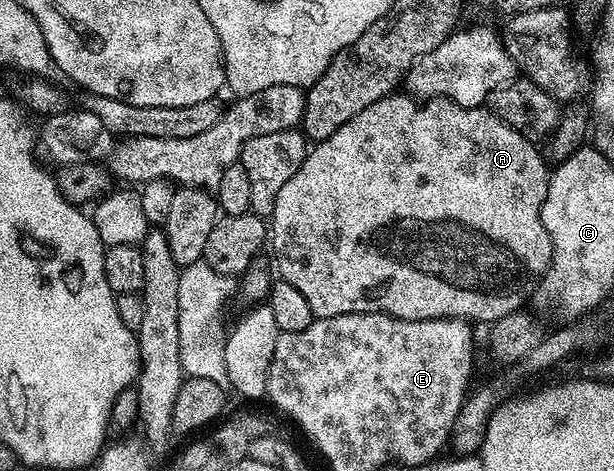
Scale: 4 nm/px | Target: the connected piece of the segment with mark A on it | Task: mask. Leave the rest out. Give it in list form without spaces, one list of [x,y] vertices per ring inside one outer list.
[[[403,92],[388,94],[386,98],[377,100],[377,104],[369,104],[369,108],[357,112],[357,116],[353,116],[353,120],[345,120],[345,124],[341,124],[341,128],[337,128],[337,132],[333,132],[333,136],[314,143],[308,149],[301,168],[297,168],[297,172],[293,172],[293,177],[281,188],[281,192],[277,196],[277,204],[273,204],[273,212],[269,219],[269,250],[271,246],[271,254],[275,257],[275,266],[279,269],[278,277],[282,281],[293,284],[293,288],[297,288],[297,292],[301,292],[301,296],[305,296],[305,301],[308,302],[309,308],[313,308],[316,318],[332,318],[346,314],[388,314],[394,318],[410,322],[433,320],[434,318],[465,318],[472,324],[478,324],[478,322],[490,324],[496,322],[501,316],[509,316],[515,310],[522,310],[525,306],[523,301],[526,298],[528,301],[534,295],[539,279],[543,277],[547,271],[547,266],[551,263],[551,237],[549,232],[545,232],[545,224],[541,224],[541,208],[547,191],[549,166],[543,163],[539,149],[540,147],[536,143],[521,136],[521,132],[509,128],[509,124],[505,124],[505,120],[501,120],[490,108],[462,106],[456,102],[451,102],[448,98],[428,98],[419,101]]]

